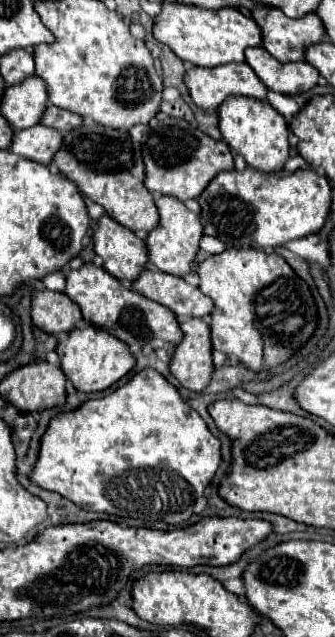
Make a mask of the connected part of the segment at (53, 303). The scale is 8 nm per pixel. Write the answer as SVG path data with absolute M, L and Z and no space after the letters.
M35 289L31 297L31 321L51 335L69 333L81 321L79 307L65 295L49 289Z

